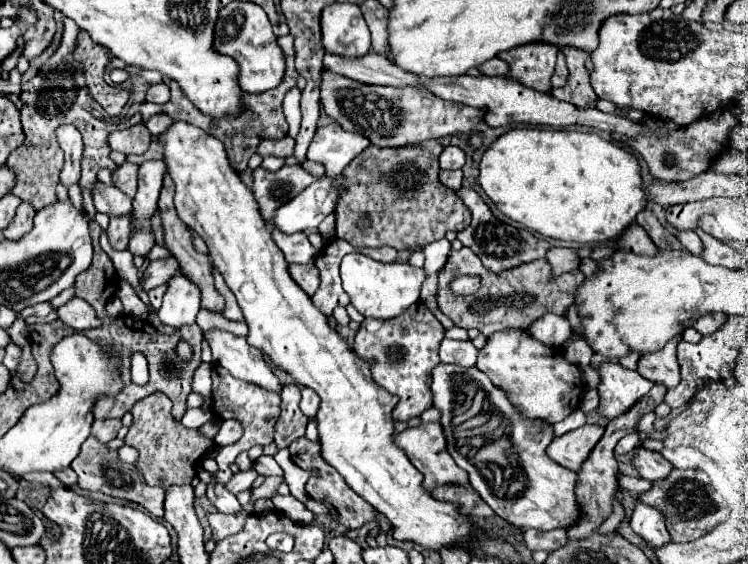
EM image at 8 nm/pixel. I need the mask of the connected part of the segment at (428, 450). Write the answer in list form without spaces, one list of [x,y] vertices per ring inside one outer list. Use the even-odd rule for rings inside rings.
[[[419,424],[419,426],[413,426],[413,428],[407,428],[403,432],[397,432],[393,436],[395,444],[399,448],[405,450],[407,458],[411,460],[411,464],[421,470],[423,474],[423,488],[427,492],[439,488],[439,486],[447,486],[447,484],[457,484],[457,486],[469,486],[469,478],[467,478],[467,472],[463,468],[459,468],[451,454],[447,452],[447,444],[445,444],[445,438],[443,438],[443,428],[441,424]]]

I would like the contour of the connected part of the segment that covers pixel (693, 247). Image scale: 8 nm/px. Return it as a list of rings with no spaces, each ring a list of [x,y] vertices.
[[[677,230],[675,238],[681,242],[683,248],[687,248],[691,254],[699,254],[701,252],[701,240],[693,230]]]

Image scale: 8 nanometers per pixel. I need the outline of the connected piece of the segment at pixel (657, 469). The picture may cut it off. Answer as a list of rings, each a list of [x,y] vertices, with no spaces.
[[[637,448],[637,450],[635,450],[631,464],[633,464],[633,468],[637,470],[637,474],[639,474],[641,478],[649,480],[649,482],[665,478],[665,476],[671,472],[671,468],[673,468],[659,452],[645,450],[645,448]]]

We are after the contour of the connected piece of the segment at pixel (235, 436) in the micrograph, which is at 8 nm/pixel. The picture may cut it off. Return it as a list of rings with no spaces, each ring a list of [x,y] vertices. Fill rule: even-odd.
[[[223,420],[221,430],[215,436],[215,442],[217,442],[217,446],[233,444],[233,442],[237,442],[241,438],[241,434],[243,434],[243,428],[241,428],[241,424],[237,420]]]

